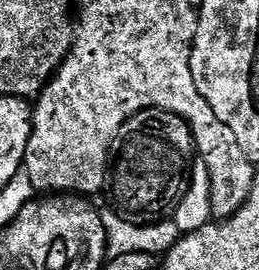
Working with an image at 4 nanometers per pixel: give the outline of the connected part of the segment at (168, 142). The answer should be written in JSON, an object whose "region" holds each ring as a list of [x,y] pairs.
{"region":[[[146,108],[144,112],[130,116],[115,135],[109,157],[111,204],[120,218],[147,225],[174,213],[189,179],[189,161],[194,147],[195,135],[177,114],[160,108]]]}

